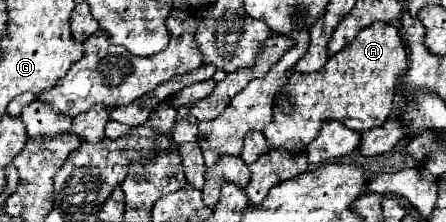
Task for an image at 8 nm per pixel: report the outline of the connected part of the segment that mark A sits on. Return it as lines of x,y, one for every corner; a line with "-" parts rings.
373,24
363,28
355,40
319,70
311,74
293,72
275,98
273,122
263,130
271,148
303,152
319,134
327,120
339,120
355,132
381,126
393,108
395,86
407,70
407,54
393,24

